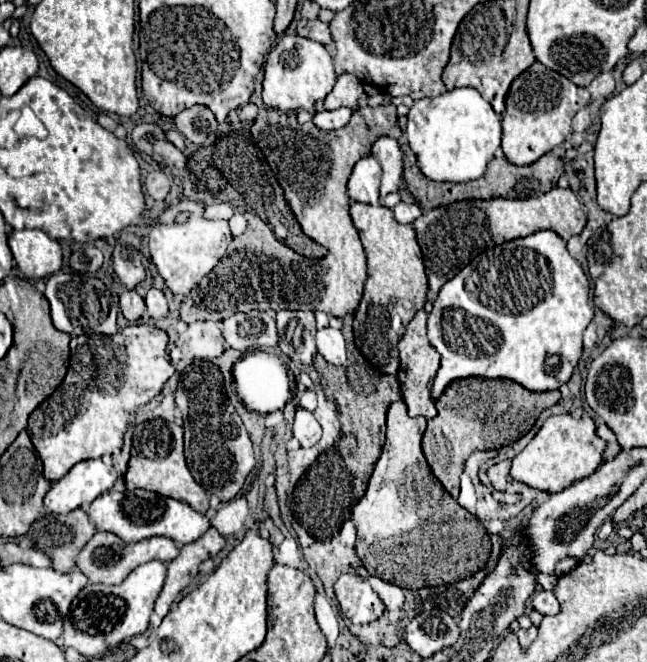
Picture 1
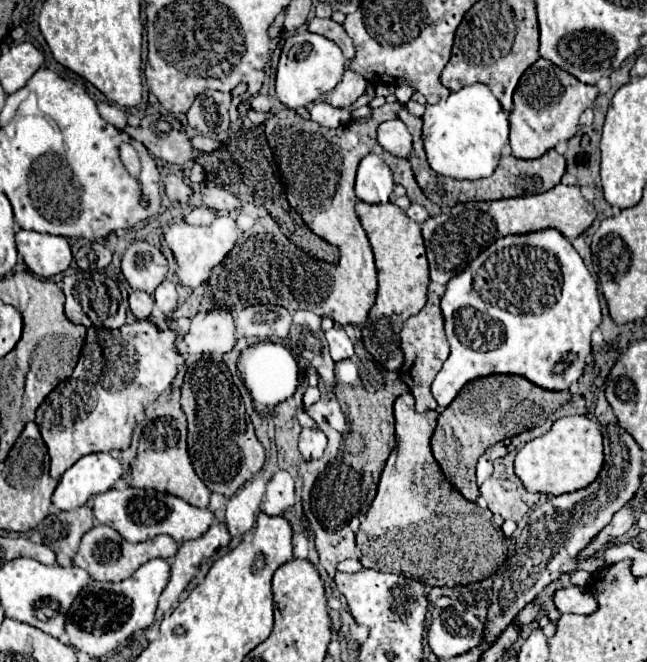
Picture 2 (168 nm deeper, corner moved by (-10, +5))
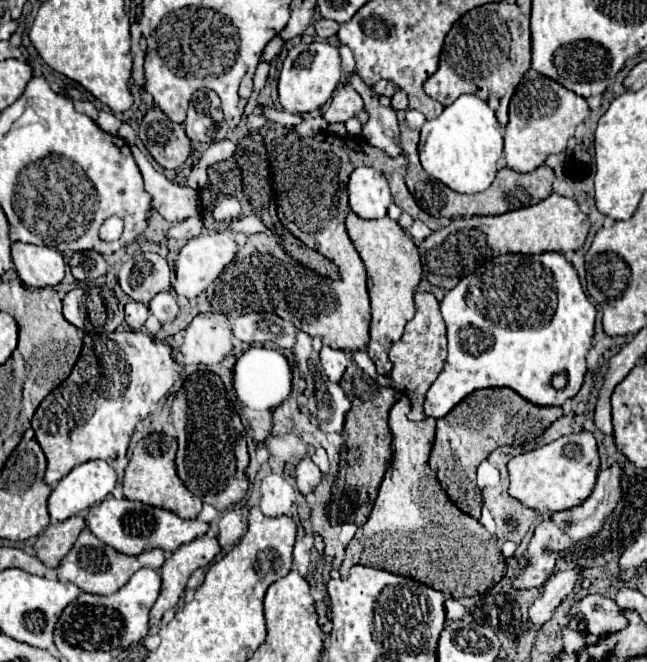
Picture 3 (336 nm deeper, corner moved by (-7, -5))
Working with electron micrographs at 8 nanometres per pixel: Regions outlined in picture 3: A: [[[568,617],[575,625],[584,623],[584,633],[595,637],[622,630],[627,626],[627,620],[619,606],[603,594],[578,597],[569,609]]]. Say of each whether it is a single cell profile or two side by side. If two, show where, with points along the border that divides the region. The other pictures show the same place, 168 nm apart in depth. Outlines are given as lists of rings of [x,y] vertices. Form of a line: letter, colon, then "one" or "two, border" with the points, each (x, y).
A: one

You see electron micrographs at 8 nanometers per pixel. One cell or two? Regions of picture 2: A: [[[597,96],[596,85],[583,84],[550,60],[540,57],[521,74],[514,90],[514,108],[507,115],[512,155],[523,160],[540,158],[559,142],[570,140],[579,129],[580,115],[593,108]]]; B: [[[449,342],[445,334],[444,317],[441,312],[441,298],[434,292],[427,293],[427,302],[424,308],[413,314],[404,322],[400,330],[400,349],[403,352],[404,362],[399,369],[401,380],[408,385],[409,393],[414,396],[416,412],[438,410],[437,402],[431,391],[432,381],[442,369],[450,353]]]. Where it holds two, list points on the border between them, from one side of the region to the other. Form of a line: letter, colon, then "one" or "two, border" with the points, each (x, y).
A: one
B: one

